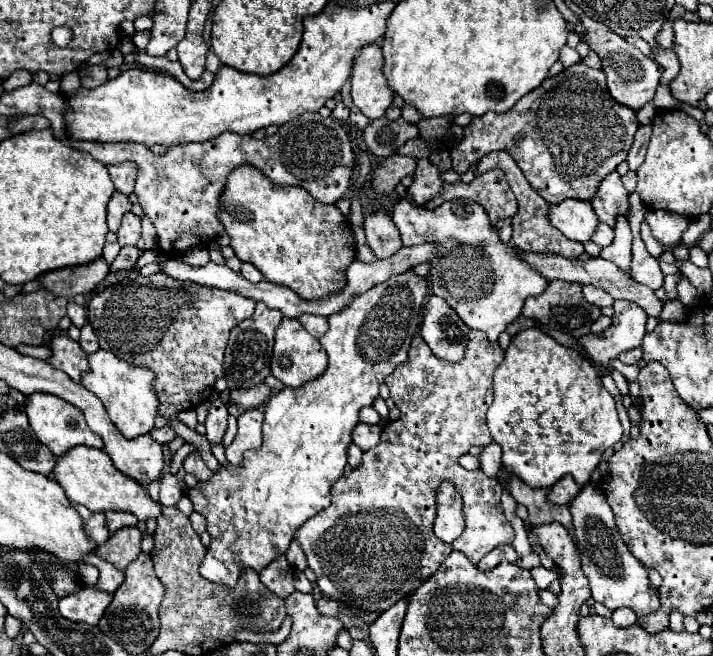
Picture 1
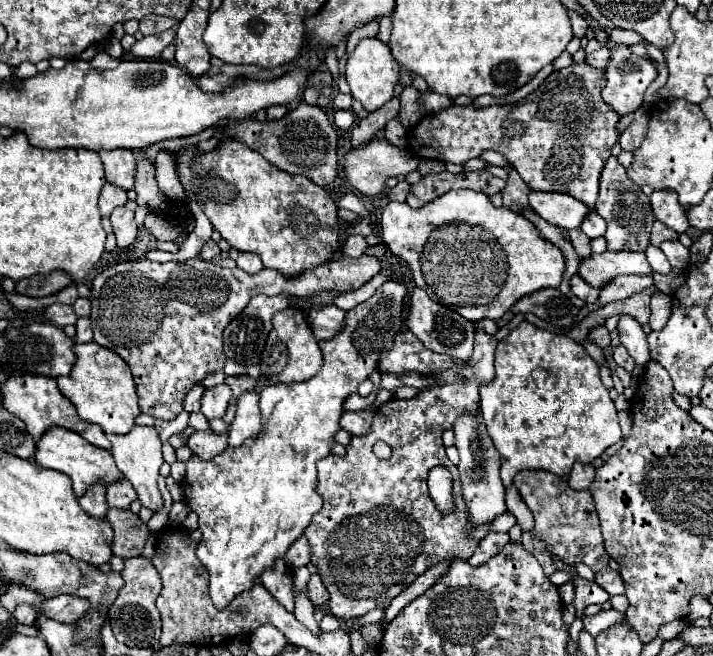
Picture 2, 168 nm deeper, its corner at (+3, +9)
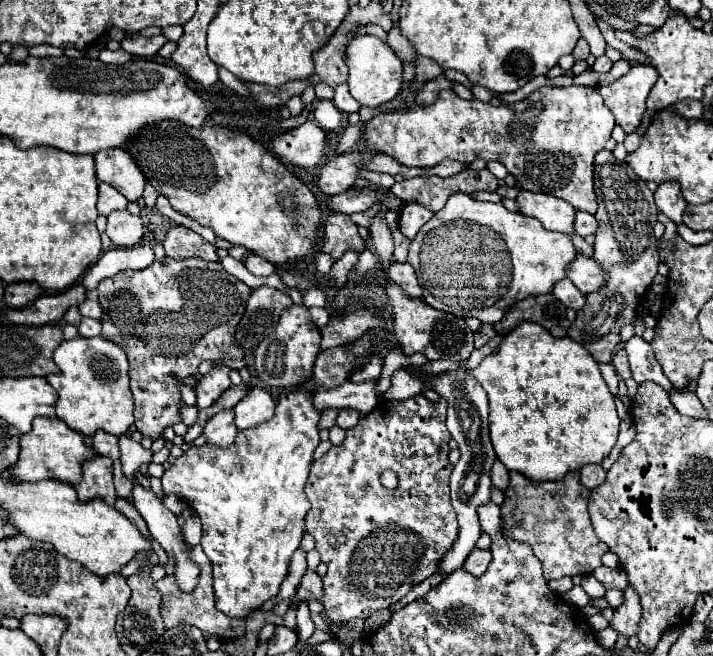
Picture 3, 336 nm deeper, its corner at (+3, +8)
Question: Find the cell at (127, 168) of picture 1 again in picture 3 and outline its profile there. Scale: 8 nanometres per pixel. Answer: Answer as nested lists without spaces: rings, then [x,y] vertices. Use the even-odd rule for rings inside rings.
[[[123,148],[101,150],[95,154],[97,178],[117,188],[129,202],[137,202],[143,194],[145,176],[129,152]]]

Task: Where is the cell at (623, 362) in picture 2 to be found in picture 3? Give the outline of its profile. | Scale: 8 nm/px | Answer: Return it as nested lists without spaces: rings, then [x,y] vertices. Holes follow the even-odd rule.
[[[623,348],[615,352],[615,356],[613,356],[613,360],[611,360],[611,364],[615,366],[615,370],[617,370],[617,374],[619,374],[619,376],[621,376],[623,380],[627,380],[627,378],[631,378],[631,368],[629,368],[629,362],[627,362],[627,354],[625,354],[625,350],[623,350]]]

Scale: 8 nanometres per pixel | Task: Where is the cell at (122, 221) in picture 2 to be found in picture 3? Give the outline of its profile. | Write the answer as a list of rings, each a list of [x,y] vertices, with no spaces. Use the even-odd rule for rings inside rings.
[[[127,210],[121,212],[113,212],[107,216],[107,236],[111,238],[111,242],[119,248],[131,248],[135,246],[141,236],[143,236],[143,228],[141,228],[141,218],[129,214]]]

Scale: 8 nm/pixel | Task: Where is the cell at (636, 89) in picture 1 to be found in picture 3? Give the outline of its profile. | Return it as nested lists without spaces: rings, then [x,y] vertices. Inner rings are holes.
[[[633,64],[625,76],[599,88],[599,94],[603,96],[607,108],[613,112],[617,124],[627,134],[639,128],[645,112],[645,100],[655,82],[657,70],[653,66]]]

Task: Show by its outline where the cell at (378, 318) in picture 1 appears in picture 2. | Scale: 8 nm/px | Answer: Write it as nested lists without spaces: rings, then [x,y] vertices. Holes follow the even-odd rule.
[[[385,281],[371,299],[347,311],[347,321],[341,333],[337,333],[329,341],[319,341],[319,347],[323,351],[323,367],[315,377],[303,383],[269,385],[261,391],[263,431],[257,437],[245,441],[235,449],[227,447],[221,455],[209,461],[191,455],[191,459],[185,463],[187,475],[183,481],[183,493],[187,505],[199,515],[199,529],[203,537],[197,547],[197,557],[211,575],[209,593],[215,607],[225,609],[229,607],[233,597],[249,591],[265,569],[271,569],[277,559],[285,557],[287,549],[303,535],[311,517],[321,509],[323,499],[315,493],[315,463],[331,453],[333,435],[341,429],[339,419],[343,415],[343,401],[347,399],[347,395],[357,391],[359,383],[363,383],[373,369],[377,369],[375,357],[379,353],[385,353],[393,345],[395,335],[401,331],[405,295],[405,283]]]

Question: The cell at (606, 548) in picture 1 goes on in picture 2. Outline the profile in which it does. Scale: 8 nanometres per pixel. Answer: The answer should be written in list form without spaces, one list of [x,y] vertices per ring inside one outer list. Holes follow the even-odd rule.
[[[611,569],[599,571],[595,574],[595,583],[599,587],[603,587],[609,595],[623,595],[625,593],[625,585],[619,571]]]

